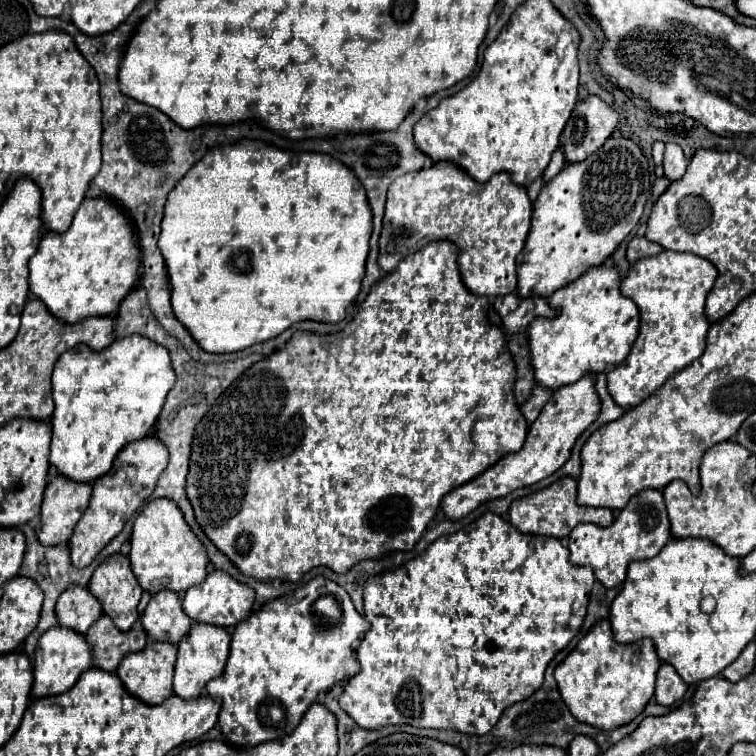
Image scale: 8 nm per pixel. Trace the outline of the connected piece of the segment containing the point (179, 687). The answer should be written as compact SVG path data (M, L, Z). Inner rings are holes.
M192 625L188 635L178 643L174 693L184 699L196 699L204 695L206 683L224 671L228 653L230 653L230 633L226 629L216 629L216 625Z

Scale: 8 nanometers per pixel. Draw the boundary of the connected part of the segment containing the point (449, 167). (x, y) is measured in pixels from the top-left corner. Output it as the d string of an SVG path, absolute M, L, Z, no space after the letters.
M438 161L428 169L420 169L420 173L406 173L398 177L388 189L384 227L380 235L380 257L378 265L382 271L390 273L402 261L404 255L412 253L414 247L424 247L428 241L450 239L460 247L460 273L464 285L476 295L504 295L516 291L518 273L516 273L516 257L522 251L532 221L532 201L528 197L526 185L512 183L510 173L496 173L486 183L474 181L464 169L454 165L452 161Z

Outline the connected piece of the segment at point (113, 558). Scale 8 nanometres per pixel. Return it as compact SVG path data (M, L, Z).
M122 553L110 555L94 571L94 581L88 589L98 597L106 615L110 615L118 629L128 631L138 619L138 603L142 597L140 583Z

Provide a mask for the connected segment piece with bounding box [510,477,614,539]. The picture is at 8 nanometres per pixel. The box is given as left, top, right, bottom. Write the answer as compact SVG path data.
M562 477L554 481L552 485L544 487L542 491L536 491L532 495L520 497L512 501L510 505L510 523L518 527L522 533L532 533L532 535L548 535L548 537L568 537L570 531L578 523L596 523L602 527L612 525L614 513L604 507L580 507L576 503L576 491L578 491L578 481L574 477Z

